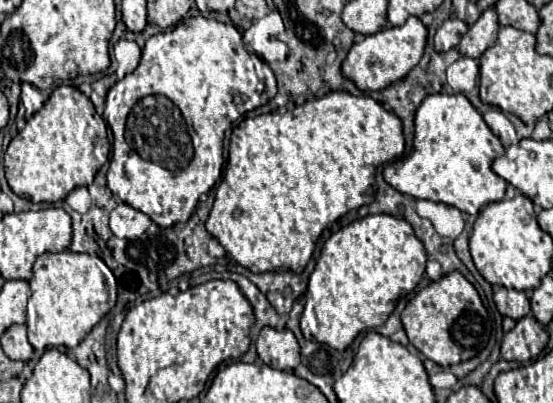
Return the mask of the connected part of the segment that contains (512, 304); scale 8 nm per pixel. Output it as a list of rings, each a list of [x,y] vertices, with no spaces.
[[[495,287],[493,293],[497,311],[505,317],[511,319],[521,319],[531,312],[529,298],[525,291],[515,291],[515,289],[505,289],[505,287]]]

